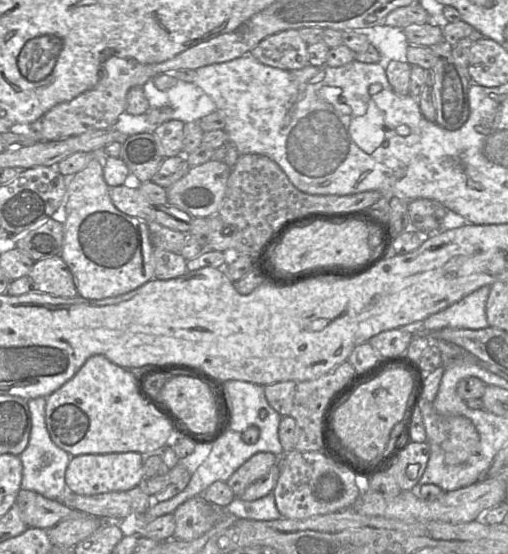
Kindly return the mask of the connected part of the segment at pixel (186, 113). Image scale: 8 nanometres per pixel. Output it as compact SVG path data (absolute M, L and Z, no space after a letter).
M152 77L141 87L151 108L170 107L173 110L172 120L180 120L184 124L199 121L216 110L216 105L210 96L194 83L177 80L167 91L160 91L155 86L154 77Z

